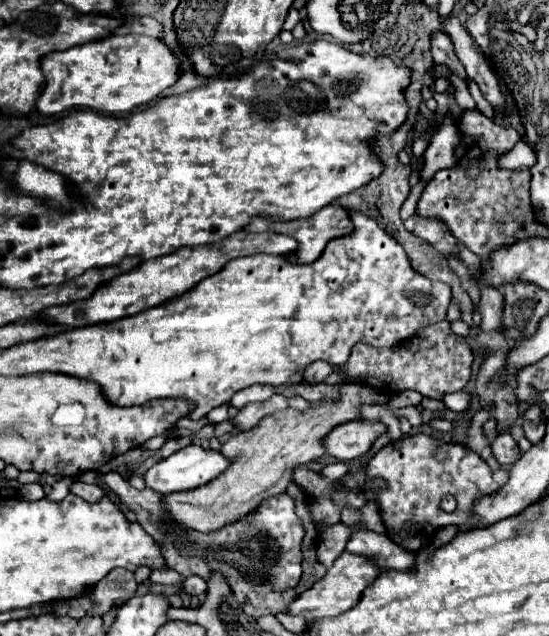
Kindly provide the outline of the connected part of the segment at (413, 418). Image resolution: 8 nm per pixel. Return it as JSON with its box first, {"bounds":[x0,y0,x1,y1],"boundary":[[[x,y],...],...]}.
{"bounds":[393,407,421,427],"boundary":[[[417,407],[397,409],[393,415],[395,415],[395,417],[405,417],[412,427],[419,427],[421,425],[421,413]]]}

